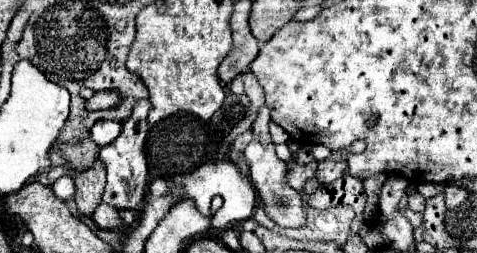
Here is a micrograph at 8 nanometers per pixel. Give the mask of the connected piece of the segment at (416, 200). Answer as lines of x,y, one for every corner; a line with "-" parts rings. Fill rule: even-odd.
410,192
408,194
408,208
414,210
414,212
422,212
424,210
424,204
426,204
426,198
420,194
420,192

